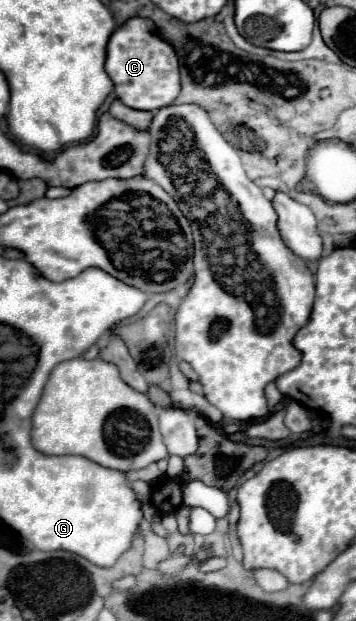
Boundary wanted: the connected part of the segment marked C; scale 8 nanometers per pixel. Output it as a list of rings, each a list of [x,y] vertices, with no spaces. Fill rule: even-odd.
[[[131,18],[113,32],[107,44],[105,70],[115,84],[115,96],[135,110],[159,110],[179,96],[179,62],[175,50],[153,34],[155,26],[145,18]]]

